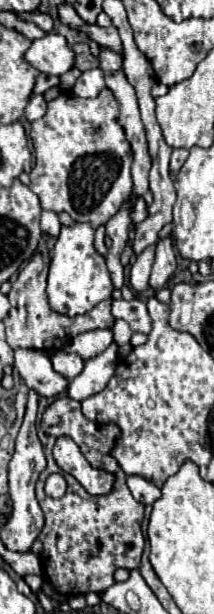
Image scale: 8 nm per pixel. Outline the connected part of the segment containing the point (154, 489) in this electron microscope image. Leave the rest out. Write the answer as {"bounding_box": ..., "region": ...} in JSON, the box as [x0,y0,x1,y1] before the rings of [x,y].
{"bounding_box":[127,475,161,505],"region":[[[137,475],[127,477],[127,487],[129,487],[131,495],[143,505],[153,505],[159,499],[159,493],[161,493],[161,489],[157,485],[153,485],[151,481],[137,477]]]}

